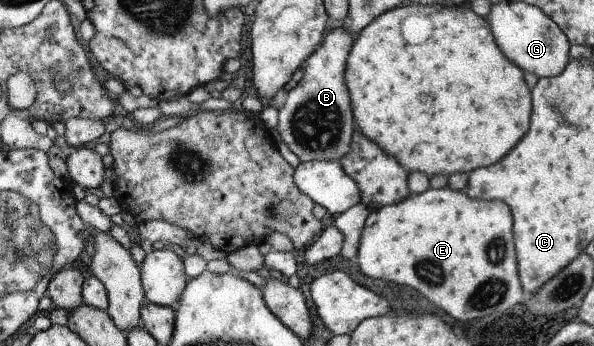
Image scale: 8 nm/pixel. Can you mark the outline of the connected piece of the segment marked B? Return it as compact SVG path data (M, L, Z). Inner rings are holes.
M337 26L329 30L321 48L308 59L303 79L294 89L286 92L279 103L276 130L301 163L337 161L350 151L356 126L344 81L344 67L354 39L343 27Z

